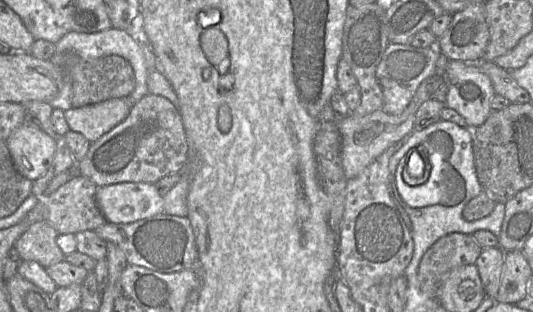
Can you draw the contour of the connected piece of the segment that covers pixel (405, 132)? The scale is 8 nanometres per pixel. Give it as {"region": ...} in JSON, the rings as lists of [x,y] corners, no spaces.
{"region":[[[425,79],[401,115],[388,114],[384,110],[364,116],[349,113],[337,123],[341,136],[341,162],[345,177],[348,180],[355,178],[390,146],[406,139],[414,131],[417,110],[430,97]]]}

